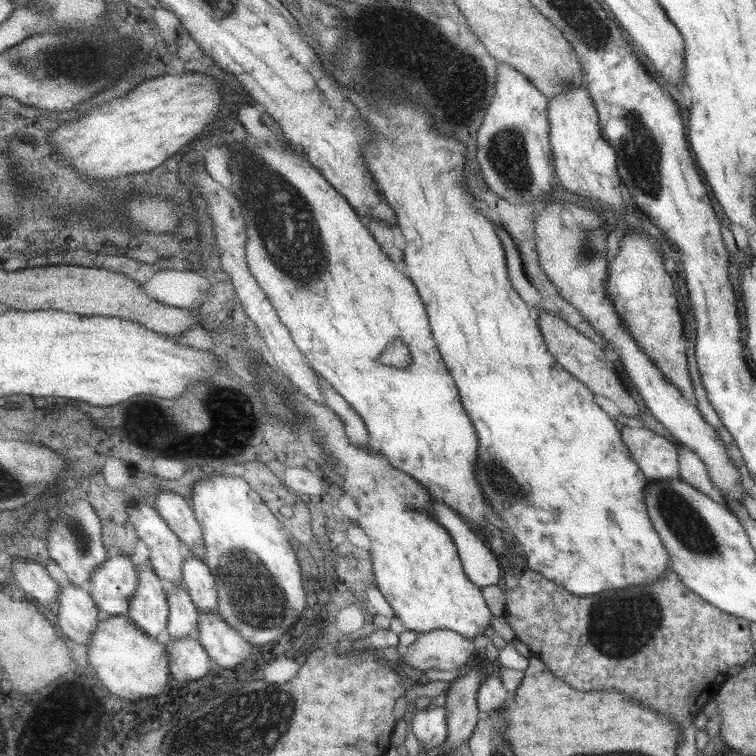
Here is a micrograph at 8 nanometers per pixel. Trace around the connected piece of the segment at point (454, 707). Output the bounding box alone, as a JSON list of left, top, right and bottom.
[445,670,482,749]

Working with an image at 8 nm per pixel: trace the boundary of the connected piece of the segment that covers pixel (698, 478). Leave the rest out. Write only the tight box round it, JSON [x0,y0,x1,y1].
[678,444,726,504]

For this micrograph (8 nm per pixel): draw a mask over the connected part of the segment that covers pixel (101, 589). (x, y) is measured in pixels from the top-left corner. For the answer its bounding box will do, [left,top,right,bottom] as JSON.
[88,555,141,616]

